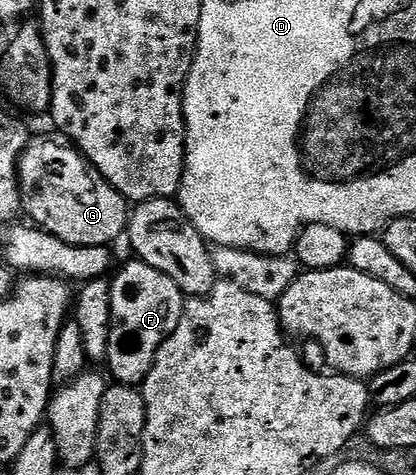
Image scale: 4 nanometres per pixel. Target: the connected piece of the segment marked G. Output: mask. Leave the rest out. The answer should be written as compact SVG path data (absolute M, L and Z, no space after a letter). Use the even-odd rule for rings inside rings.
M35 138L27 144L18 163L18 182L23 212L29 214L41 230L49 232L66 244L77 247L103 247L125 234L129 226L129 202L87 160L81 151L68 143Z

